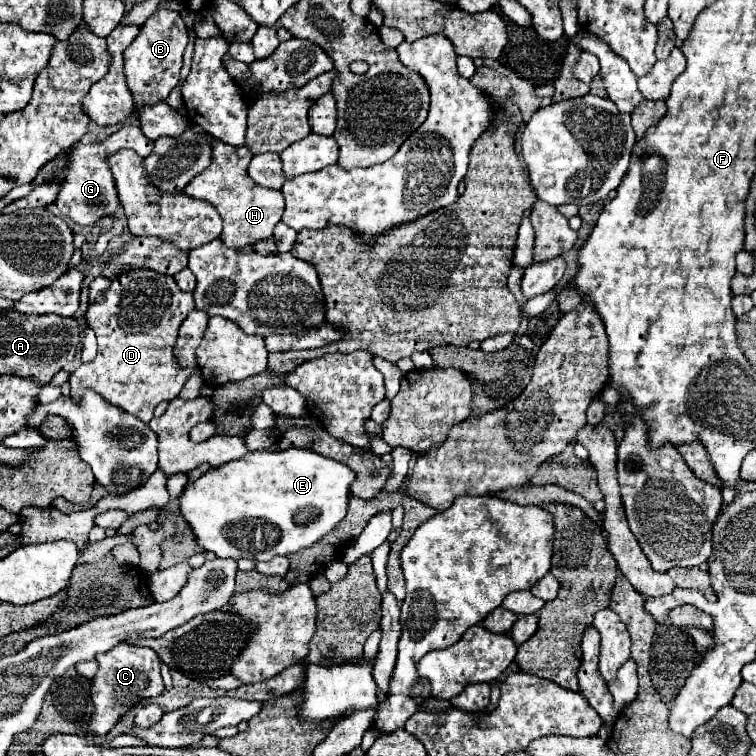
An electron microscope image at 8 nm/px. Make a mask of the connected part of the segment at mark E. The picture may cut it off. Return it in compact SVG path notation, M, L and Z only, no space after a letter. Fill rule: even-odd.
M290 448L284 452L252 452L252 456L246 456L244 460L228 462L216 468L216 472L208 470L196 482L186 484L178 510L192 526L198 544L204 550L216 552L218 558L272 560L274 556L288 556L310 548L320 538L330 534L346 516L350 486L354 480L356 472L350 466L308 448Z

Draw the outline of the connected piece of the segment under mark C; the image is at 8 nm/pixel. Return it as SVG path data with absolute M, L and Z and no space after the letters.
M118 644L104 656L96 656L100 664L100 672L92 680L90 696L94 700L94 716L88 726L92 734L104 736L110 732L110 728L116 724L116 720L126 714L134 704L138 704L144 698L160 696L164 692L164 682L160 676L160 658L152 648L132 646L132 644Z

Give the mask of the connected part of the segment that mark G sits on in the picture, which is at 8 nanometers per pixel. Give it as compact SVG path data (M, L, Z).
M126 124L102 142L94 142L88 146L78 142L78 146L70 148L66 178L64 178L58 198L56 198L56 206L62 212L62 216L68 216L72 222L76 222L80 226L90 226L90 224L96 224L98 220L102 220L104 216L114 216L114 212L120 210L116 184L114 184L114 178L112 178L112 172L108 166L108 156L112 156L120 148L132 148L132 150L138 150L140 156L148 156L154 148L154 142L144 136L140 126Z

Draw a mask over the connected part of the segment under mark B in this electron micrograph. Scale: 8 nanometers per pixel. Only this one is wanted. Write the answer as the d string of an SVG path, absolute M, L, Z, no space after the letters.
M158 8L156 14L152 14L132 40L132 44L124 52L124 72L128 80L128 88L134 96L134 104L138 102L158 102L166 100L170 90L180 82L180 70L182 70L182 54L188 44L188 32L186 24L182 22L178 12L172 12L168 8Z

